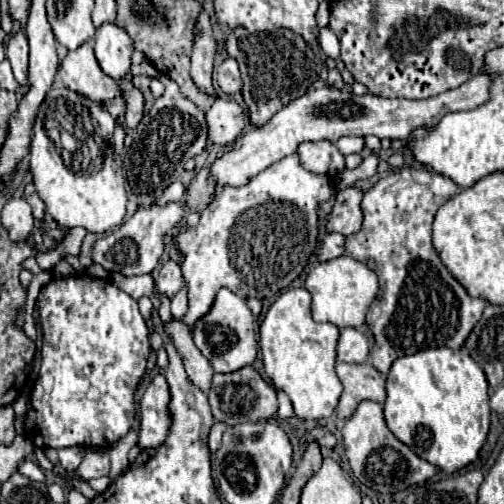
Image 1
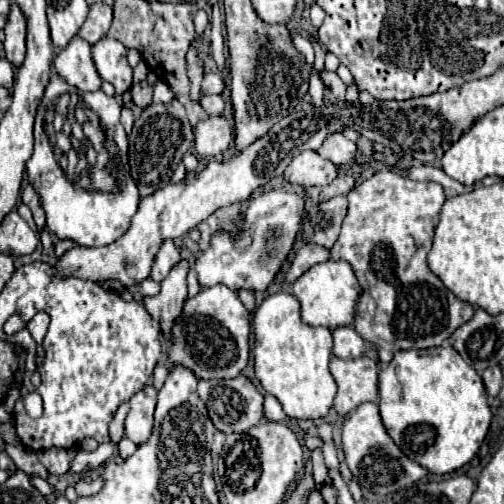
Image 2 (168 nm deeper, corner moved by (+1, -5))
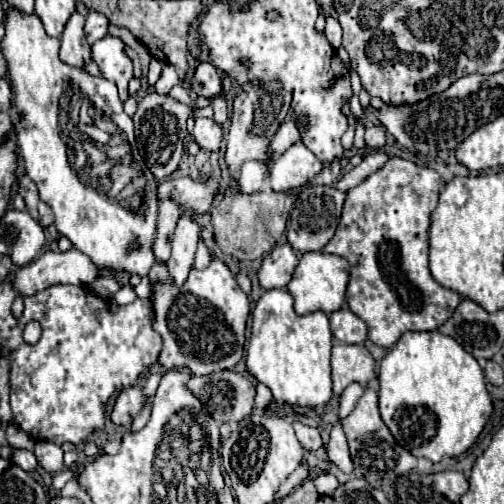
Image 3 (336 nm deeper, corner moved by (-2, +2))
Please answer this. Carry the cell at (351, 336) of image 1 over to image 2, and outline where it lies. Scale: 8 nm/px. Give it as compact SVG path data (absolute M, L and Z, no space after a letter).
M342 326L332 332L334 336L334 348L332 354L336 358L348 360L348 358L360 358L364 354L364 340L356 334L354 328Z

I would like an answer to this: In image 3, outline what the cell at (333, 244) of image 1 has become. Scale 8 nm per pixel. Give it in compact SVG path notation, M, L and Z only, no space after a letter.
M291 245L275 247L261 263L259 269L259 285L263 289L281 289L289 283L295 265L299 263L299 253L291 249Z

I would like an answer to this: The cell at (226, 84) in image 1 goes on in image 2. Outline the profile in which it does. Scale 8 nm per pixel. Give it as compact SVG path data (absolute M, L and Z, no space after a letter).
M208 72L202 80L204 94L222 94L224 90L224 76L220 72Z

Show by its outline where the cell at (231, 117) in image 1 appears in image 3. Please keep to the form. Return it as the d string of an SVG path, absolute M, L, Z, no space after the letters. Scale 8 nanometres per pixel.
M195 119L195 129L193 129L193 137L197 141L197 145L205 151L217 151L223 139L223 131L221 125L217 125L213 119Z

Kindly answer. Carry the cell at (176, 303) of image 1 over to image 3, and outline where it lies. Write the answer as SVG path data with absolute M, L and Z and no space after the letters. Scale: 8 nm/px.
M203 239L199 241L199 247L197 247L197 253L195 253L195 267L197 269L205 269L211 261L211 253L207 249L207 245L203 243Z

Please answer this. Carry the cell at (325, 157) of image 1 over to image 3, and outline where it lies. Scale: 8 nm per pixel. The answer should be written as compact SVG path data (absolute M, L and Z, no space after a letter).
M295 143L283 155L279 155L277 161L273 161L269 169L271 187L273 191L299 189L309 183L321 171L321 167L321 161L303 143Z

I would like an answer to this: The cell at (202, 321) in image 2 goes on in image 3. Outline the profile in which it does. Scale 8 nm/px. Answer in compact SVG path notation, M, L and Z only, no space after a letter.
M213 257L209 267L191 269L185 285L177 287L165 263L157 263L149 271L153 283L151 309L153 329L163 339L157 363L165 369L191 369L193 375L209 375L233 369L243 357L245 325L249 317L249 297L241 291L235 275L223 259Z

